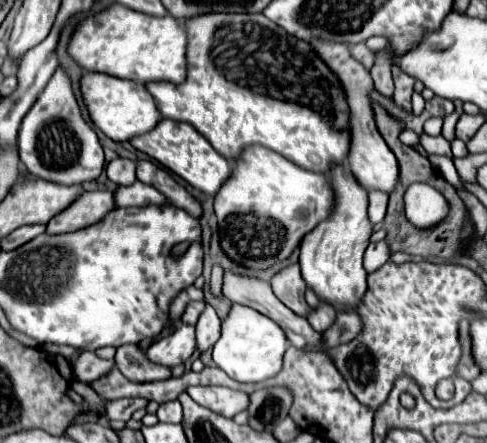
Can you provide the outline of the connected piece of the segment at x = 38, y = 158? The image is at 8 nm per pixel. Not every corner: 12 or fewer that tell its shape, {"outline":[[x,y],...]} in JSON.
{"outline":[[55,70],[19,128],[35,178],[83,184],[103,148]]}

